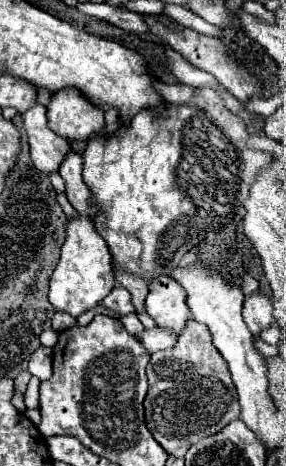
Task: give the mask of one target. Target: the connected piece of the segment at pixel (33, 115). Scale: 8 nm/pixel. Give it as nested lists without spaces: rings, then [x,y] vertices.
[[[40,102],[30,106],[22,114],[22,128],[28,134],[28,146],[34,166],[46,174],[56,172],[62,162],[62,154],[70,150],[70,144],[48,128],[46,108]]]

